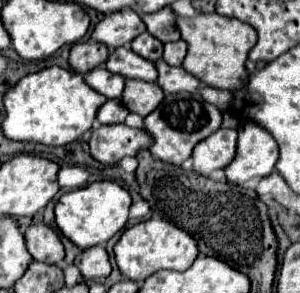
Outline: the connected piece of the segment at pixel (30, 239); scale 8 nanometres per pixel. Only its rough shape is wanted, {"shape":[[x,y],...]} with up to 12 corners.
{"shape":[[32,224],[26,246],[34,260],[58,264],[64,244],[54,228]]}

